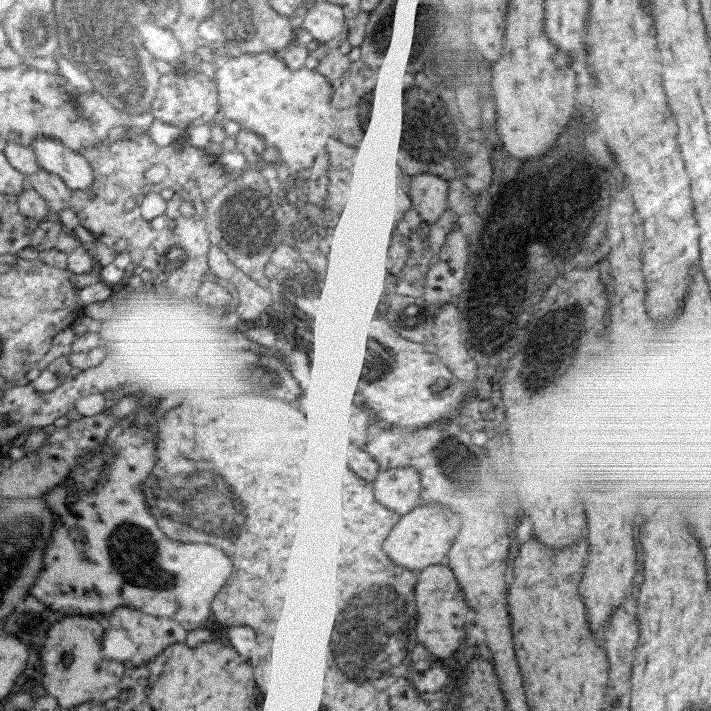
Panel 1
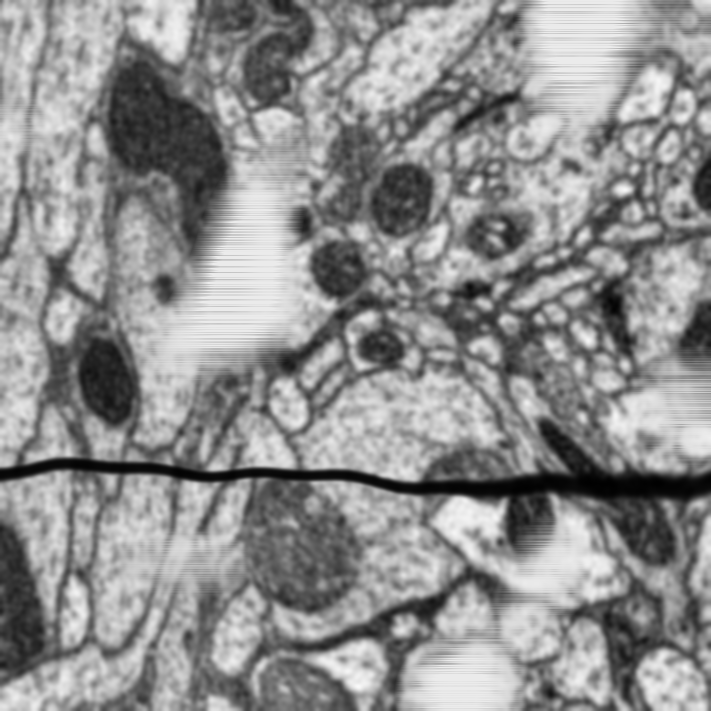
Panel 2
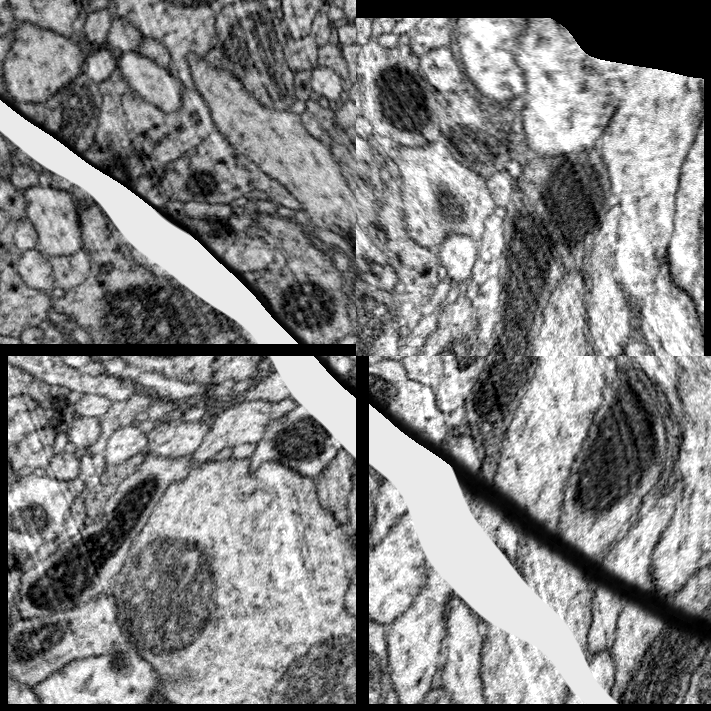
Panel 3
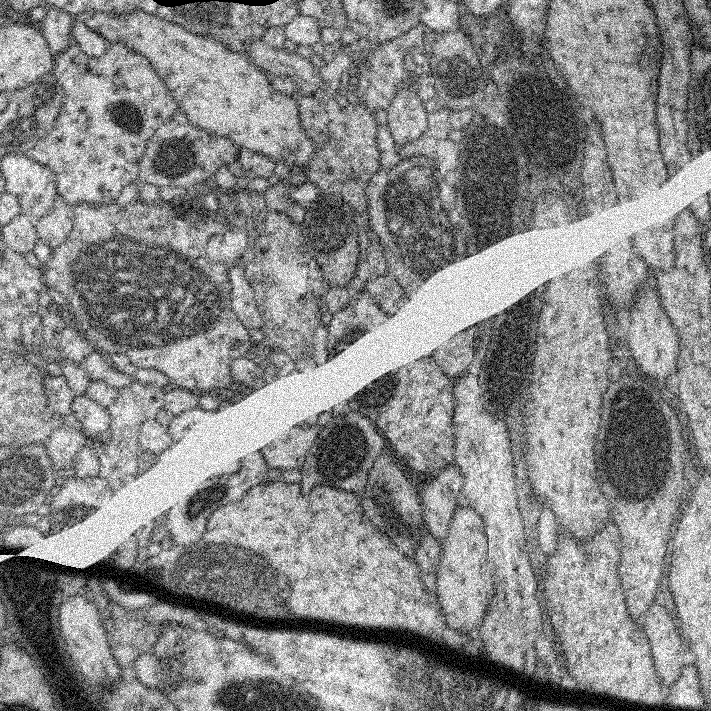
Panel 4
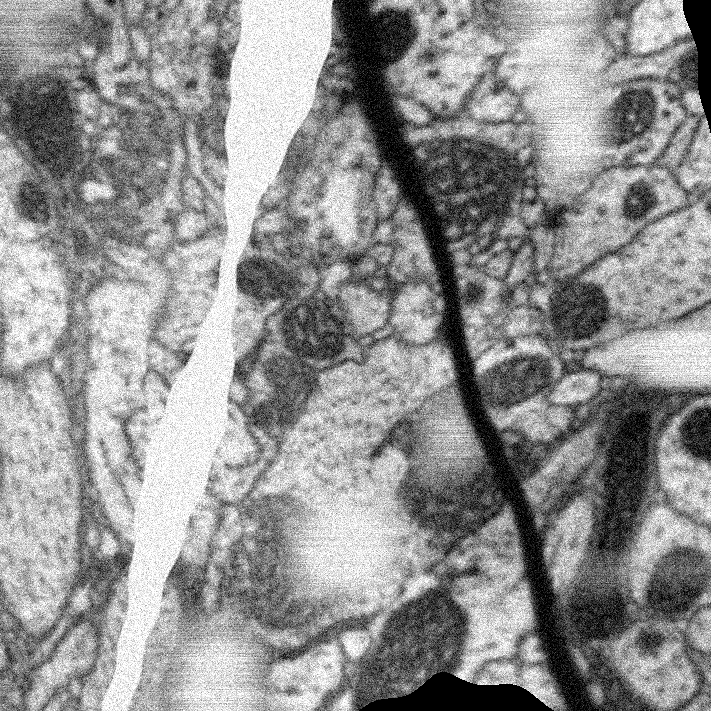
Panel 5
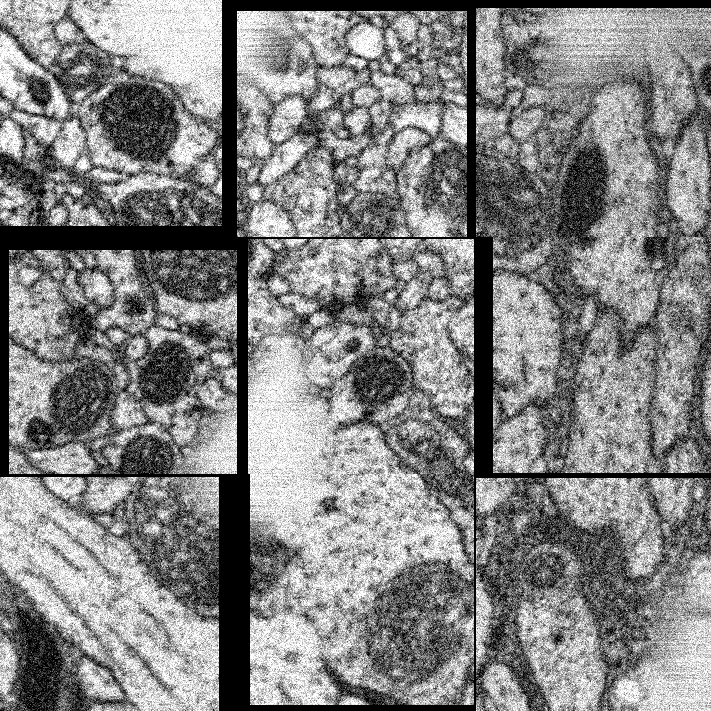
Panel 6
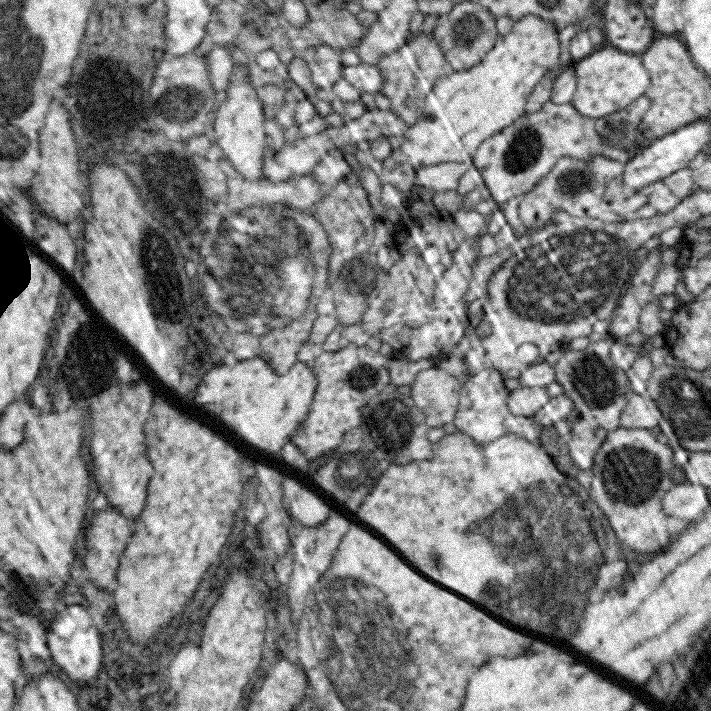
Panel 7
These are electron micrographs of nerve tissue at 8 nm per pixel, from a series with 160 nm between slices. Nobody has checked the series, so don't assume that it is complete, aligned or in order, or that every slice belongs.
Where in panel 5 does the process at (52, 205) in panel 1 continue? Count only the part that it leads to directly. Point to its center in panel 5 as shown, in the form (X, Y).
(489, 102)

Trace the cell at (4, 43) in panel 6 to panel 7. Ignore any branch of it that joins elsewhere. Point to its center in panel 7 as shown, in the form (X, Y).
(671, 153)

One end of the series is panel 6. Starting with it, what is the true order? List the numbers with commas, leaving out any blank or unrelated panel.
6, 7, 5, 4, 3, 2, 1

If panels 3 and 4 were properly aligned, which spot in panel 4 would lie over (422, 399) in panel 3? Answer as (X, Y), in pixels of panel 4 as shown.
(430, 376)

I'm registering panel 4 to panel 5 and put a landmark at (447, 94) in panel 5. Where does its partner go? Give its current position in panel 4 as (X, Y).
(89, 182)

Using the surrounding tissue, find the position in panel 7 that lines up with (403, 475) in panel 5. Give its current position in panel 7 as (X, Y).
(475, 591)

